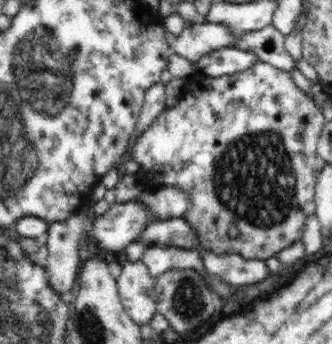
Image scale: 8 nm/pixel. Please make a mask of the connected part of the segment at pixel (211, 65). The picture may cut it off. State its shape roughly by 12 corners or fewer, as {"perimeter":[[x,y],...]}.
{"perimeter":[[225,47],[191,64],[217,78],[243,72],[259,61],[251,51]]}

